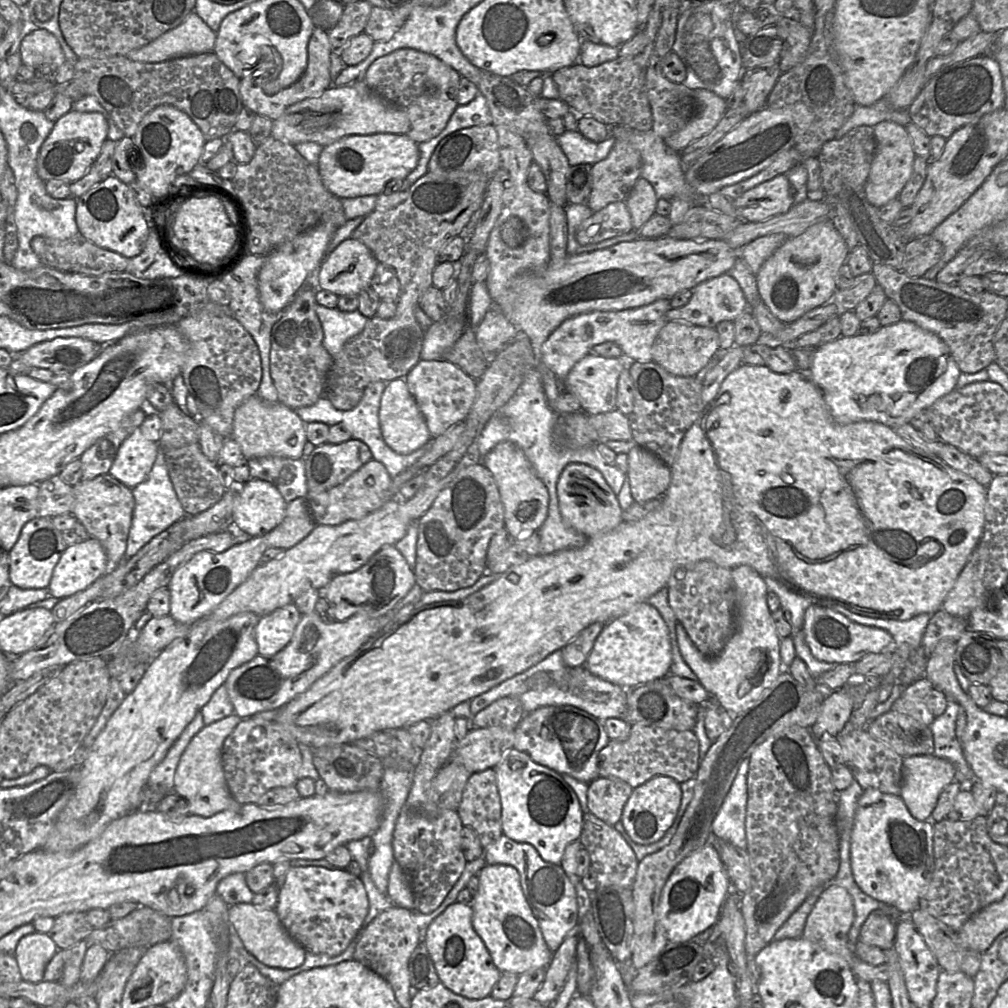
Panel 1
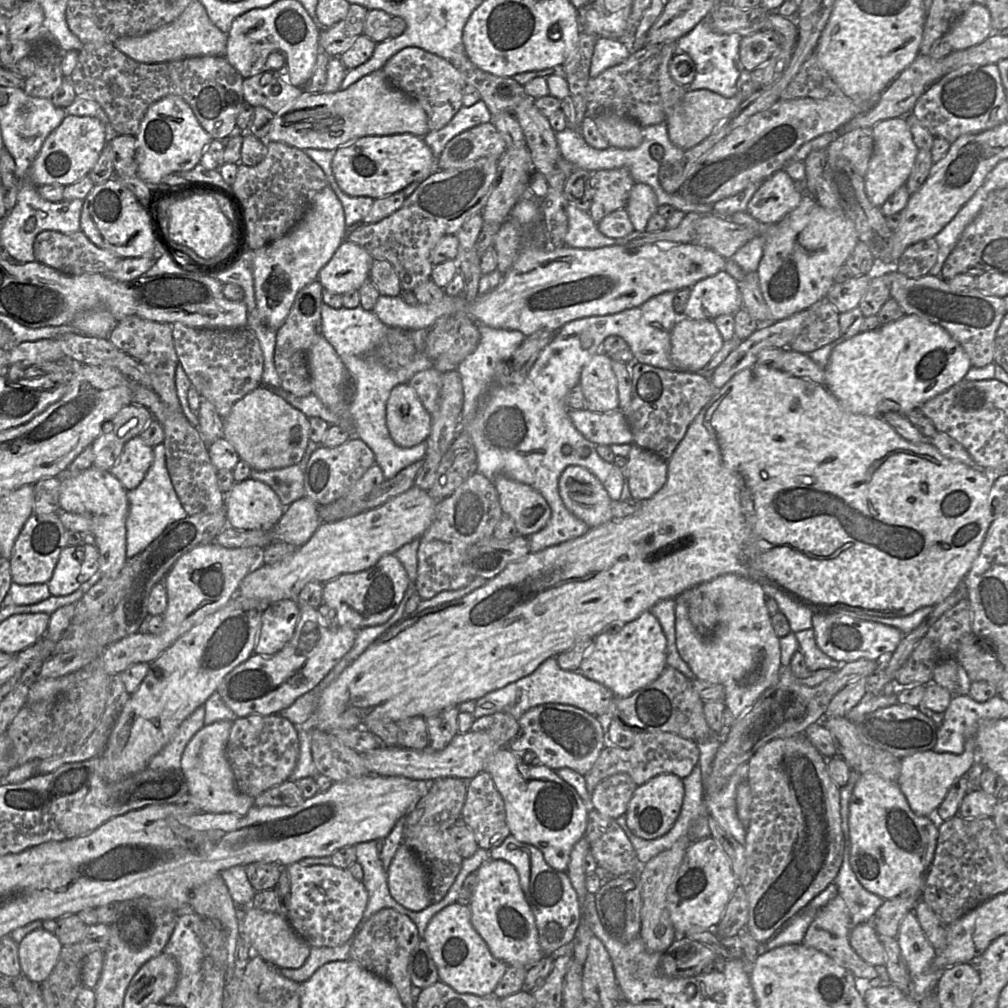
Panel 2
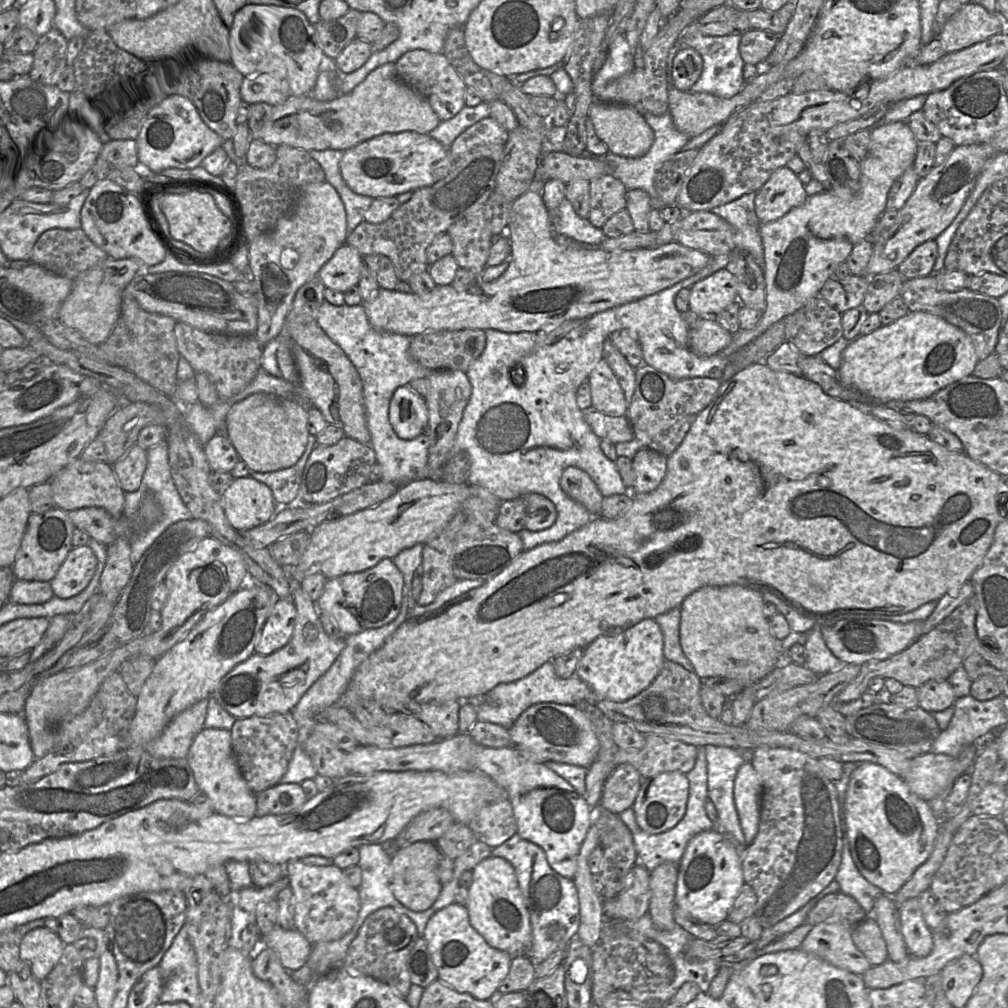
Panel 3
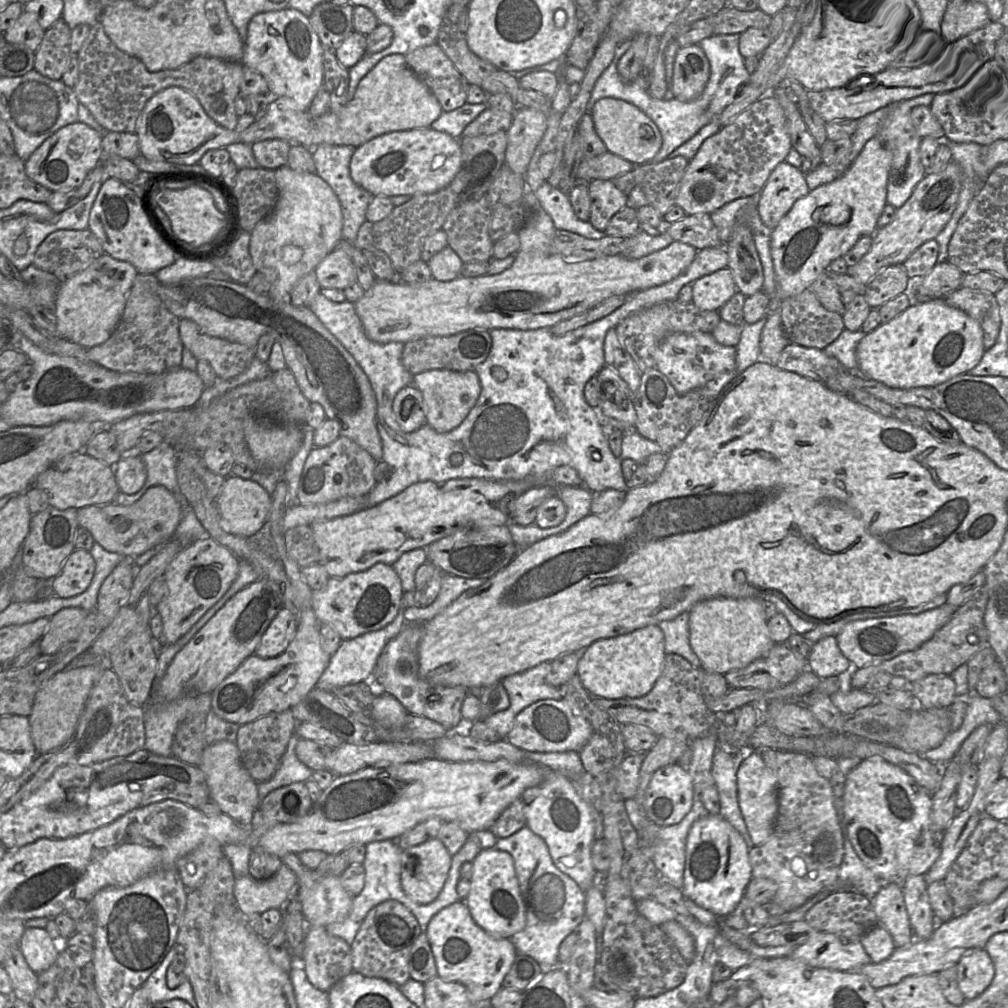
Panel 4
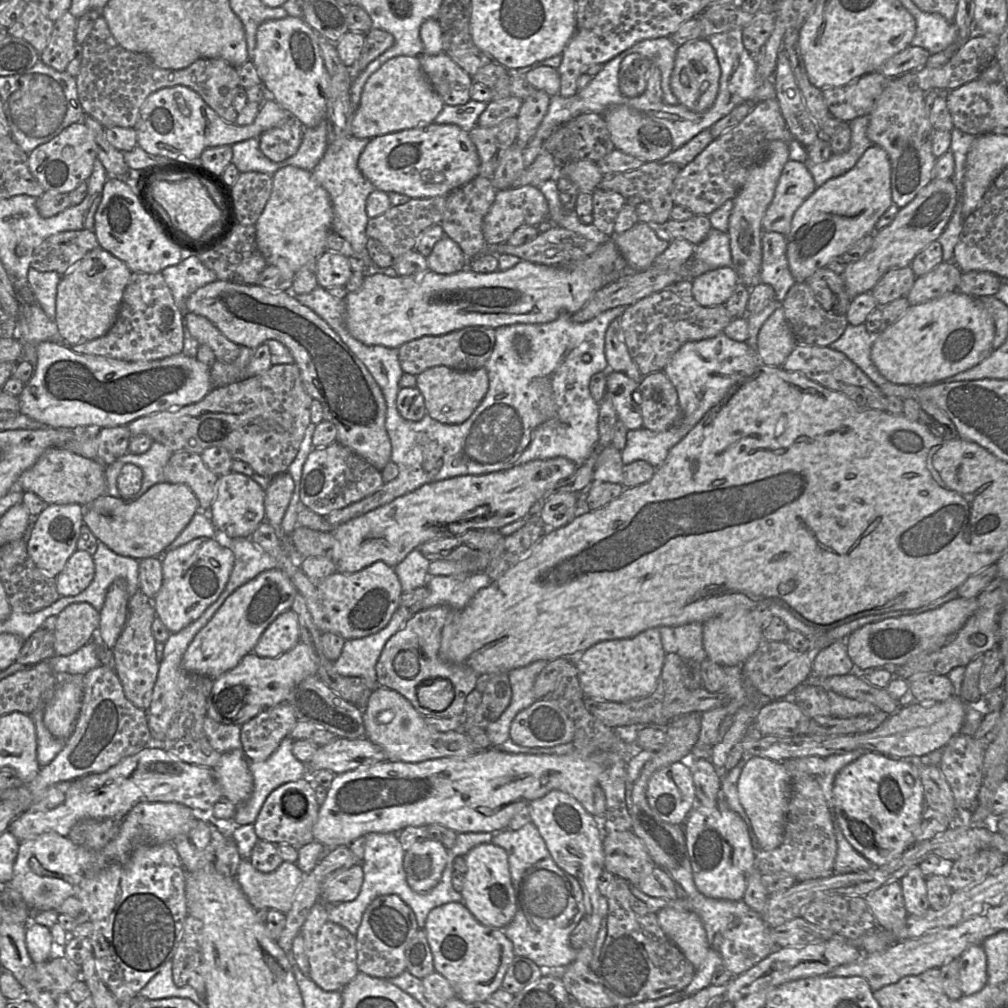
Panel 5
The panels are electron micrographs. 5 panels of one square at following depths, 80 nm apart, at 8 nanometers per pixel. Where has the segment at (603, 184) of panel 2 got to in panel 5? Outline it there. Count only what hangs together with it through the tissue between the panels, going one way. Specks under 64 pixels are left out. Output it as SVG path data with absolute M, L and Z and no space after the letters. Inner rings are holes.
M597 188L592 193L593 224L610 238L615 235L615 219L627 199L613 191Z

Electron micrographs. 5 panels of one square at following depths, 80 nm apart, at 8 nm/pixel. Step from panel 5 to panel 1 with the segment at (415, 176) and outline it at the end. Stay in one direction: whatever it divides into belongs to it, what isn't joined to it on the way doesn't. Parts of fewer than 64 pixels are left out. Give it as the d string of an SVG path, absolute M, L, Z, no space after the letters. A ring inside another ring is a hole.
M376 133L371 135L350 135L340 140L337 140L330 145L323 146L323 150L320 154L317 168L324 186L327 188L327 190L330 193L332 193L334 196L338 198L356 198L367 195L380 195L384 192L388 183L389 186L391 186L389 191L391 192L398 191L402 185L402 181L415 169L415 167L418 164L418 161L419 161L418 144L415 143L412 139L410 139L406 134L399 135L399 134L391 134L391 133Z

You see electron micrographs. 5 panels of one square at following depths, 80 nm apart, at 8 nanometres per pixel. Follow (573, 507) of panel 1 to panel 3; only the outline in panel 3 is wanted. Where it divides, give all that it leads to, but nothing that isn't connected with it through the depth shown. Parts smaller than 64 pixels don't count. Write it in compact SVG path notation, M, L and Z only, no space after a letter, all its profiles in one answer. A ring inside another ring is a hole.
M577 467L566 468L561 475L560 486L572 500L585 506L593 517L600 516L604 497L585 471Z

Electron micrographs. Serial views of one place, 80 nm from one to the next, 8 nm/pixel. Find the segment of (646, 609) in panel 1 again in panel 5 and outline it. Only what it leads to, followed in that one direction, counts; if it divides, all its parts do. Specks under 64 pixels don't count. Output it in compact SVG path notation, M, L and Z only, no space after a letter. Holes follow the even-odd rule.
M656 628L632 638L601 641L575 657L582 692L586 698L608 702L630 702L648 697L657 686L665 654Z

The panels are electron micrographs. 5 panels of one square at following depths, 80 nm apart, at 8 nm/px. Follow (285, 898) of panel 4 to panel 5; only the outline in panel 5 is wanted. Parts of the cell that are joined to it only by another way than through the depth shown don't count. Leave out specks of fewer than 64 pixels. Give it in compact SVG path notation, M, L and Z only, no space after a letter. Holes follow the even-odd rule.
M241 859L236 874L236 881L248 901L257 911L275 909L286 914L292 907L295 894L304 876L305 874L296 863L283 861L275 871L262 873L253 867L250 859Z

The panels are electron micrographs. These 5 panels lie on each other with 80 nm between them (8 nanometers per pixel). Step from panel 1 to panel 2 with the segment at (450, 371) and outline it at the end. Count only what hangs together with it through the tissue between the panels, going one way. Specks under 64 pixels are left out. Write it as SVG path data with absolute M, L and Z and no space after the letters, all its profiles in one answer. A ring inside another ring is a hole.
M429 368L417 372L409 381L408 385L423 404L424 408L432 415L438 405L442 386L443 373L435 368Z

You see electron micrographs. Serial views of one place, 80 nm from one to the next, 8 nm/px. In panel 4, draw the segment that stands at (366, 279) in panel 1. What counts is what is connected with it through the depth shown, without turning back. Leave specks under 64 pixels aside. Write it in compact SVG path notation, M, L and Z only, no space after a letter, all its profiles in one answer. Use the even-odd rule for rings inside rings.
M341 248L331 251L316 267L316 275L321 288L344 290L357 281L356 268Z

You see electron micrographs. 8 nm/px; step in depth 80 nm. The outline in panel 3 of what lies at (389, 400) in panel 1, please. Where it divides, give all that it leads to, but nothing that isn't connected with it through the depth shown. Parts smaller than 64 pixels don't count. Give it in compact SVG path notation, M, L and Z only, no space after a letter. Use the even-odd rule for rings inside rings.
M408 386L398 387L390 401L389 422L400 439L416 438L428 424L425 399Z

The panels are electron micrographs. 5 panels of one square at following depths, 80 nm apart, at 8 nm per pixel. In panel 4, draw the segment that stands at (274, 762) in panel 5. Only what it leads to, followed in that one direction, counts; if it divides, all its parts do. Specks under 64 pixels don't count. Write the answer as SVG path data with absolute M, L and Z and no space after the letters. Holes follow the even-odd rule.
M294 733L274 775L267 781L258 784L259 800L262 801L271 791L297 782L312 779L314 771L302 763L296 754L300 737Z

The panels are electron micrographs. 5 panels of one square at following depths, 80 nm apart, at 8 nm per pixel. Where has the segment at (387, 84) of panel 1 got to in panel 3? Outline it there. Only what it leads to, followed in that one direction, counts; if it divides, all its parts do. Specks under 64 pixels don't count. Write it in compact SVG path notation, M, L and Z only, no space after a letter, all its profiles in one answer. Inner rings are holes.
M411 50L403 54L395 66L398 77L428 100L440 121L453 118L466 105L467 86L443 53Z

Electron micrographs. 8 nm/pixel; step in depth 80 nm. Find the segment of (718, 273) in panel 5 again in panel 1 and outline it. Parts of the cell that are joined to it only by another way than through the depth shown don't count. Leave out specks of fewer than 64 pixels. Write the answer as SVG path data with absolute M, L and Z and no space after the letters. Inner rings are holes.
M727 273L699 283L692 289L688 303L680 308L670 308L666 313L667 321L685 321L693 325L715 328L721 321L734 321L746 310L750 310L738 282Z

